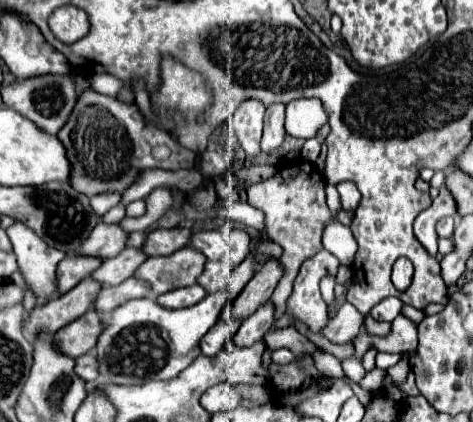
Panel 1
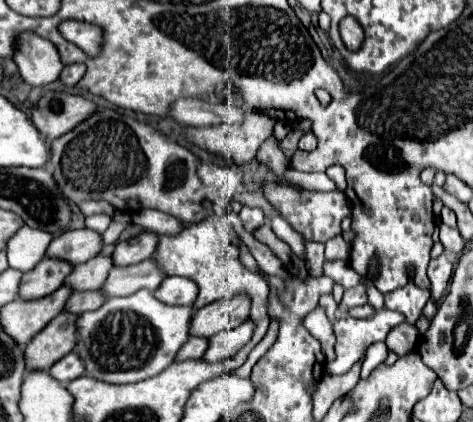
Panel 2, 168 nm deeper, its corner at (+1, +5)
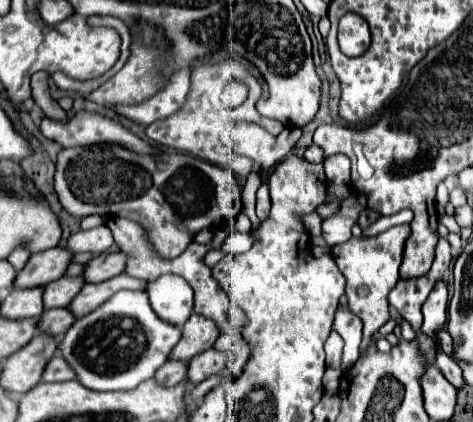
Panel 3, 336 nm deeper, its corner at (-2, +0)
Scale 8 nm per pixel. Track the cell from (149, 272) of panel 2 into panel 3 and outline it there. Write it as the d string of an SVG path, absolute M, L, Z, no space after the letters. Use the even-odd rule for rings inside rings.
M117 275L109 281L103 283L89 283L83 285L79 295L75 295L75 299L67 305L67 309L75 315L75 317L83 317L87 313L91 313L93 309L97 309L103 301L107 301L107 297L111 297L111 293L117 293L119 289L145 289L145 281L143 279L135 279L129 275Z

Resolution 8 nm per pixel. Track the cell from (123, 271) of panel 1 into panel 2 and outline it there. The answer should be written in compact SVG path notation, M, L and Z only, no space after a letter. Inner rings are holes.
M94 256L92 260L74 266L64 284L74 290L98 290L108 278L108 272L114 268L110 256Z

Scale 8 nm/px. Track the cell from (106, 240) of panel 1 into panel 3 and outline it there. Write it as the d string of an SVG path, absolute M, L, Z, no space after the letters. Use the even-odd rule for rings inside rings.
M63 247L31 255L27 265L15 275L13 289L43 287L43 285L63 277L67 265L71 263L71 257L73 257L73 253L69 253Z

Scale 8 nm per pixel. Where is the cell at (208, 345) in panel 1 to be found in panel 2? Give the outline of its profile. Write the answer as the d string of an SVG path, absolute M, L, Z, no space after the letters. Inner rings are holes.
M192 336L186 344L184 344L184 350L178 352L176 360L192 360L192 358L202 358L204 352L208 348L208 338L202 338L202 336Z

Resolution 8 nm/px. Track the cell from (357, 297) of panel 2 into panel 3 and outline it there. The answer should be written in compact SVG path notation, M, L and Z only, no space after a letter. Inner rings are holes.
M397 225L375 237L351 237L349 241L331 247L331 253L347 281L347 287L345 287L347 305L363 321L360 353L365 353L371 339L379 331L379 327L387 323L391 317L387 295L399 281L399 265L403 261L403 247L409 235L411 235L409 225Z

